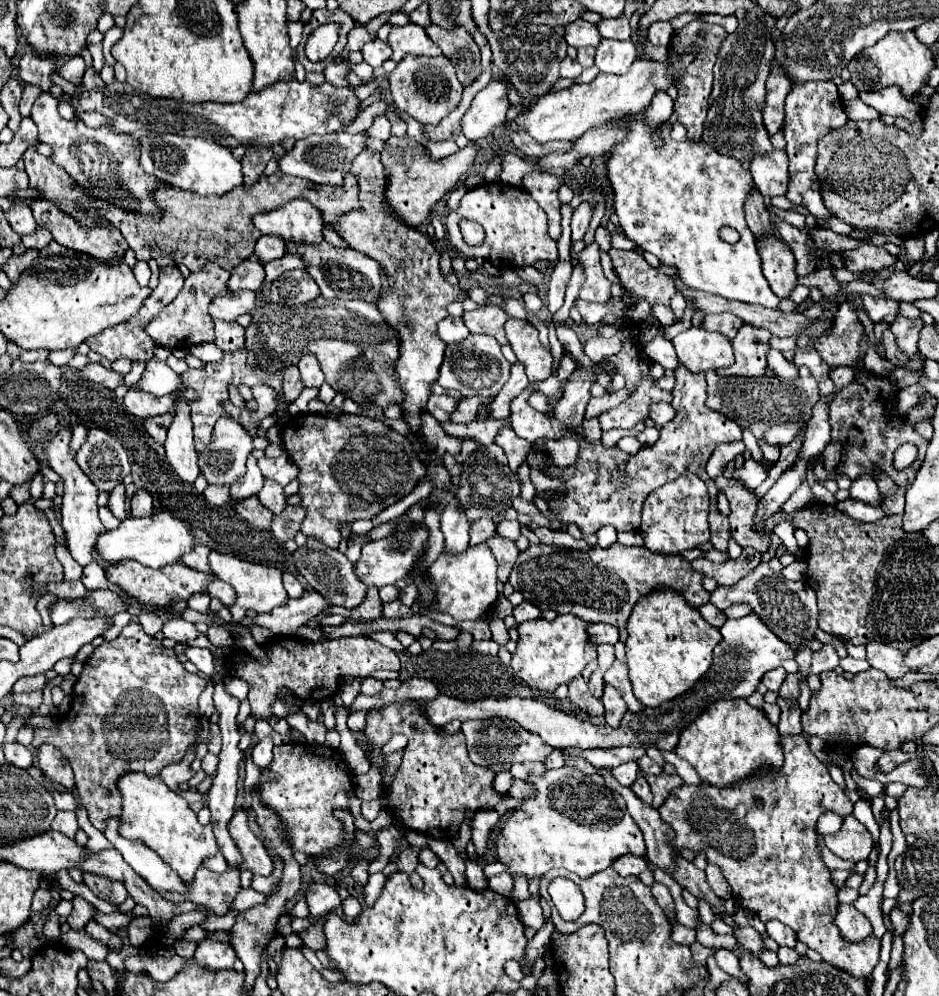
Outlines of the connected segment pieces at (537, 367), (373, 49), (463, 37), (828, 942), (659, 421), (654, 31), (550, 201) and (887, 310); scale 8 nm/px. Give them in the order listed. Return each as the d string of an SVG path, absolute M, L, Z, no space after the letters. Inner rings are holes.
M508 317L506 321L506 337L518 357L518 361L524 365L528 381L546 381L550 377L552 369L552 355L546 347L540 345L536 329L522 321Z
M374 39L374 41L370 41L370 43L366 43L366 45L362 47L362 55L364 55L364 61L376 69L376 67L380 67L386 59L392 57L392 49L390 49L390 45L388 45L386 41Z
M430 23L424 29L426 29L428 37L442 49L442 53L454 63L460 83L462 85L474 83L478 79L478 75L482 73L480 49L474 43L474 39L468 35L468 31L460 25L454 31L448 31L434 23Z
M788 735L782 737L784 749L784 765L776 775L752 775L752 779L744 779L744 783L736 783L736 787L712 787L712 785L680 785L670 791L668 799L658 807L660 817L666 825L676 833L676 841L672 839L672 847L678 851L690 849L696 855L700 849L706 855L706 861L720 867L722 875L732 887L732 895L736 903L744 909L756 913L762 923L770 919L778 919L788 925L798 941L806 943L810 949L816 949L824 961L848 971L850 975L870 977L872 969L880 959L880 939L870 935L860 943L844 941L840 929L834 923L838 913L838 887L834 887L830 869L824 865L820 849L818 849L818 819L826 811L834 811L840 817L848 817L852 813L852 801L846 793L832 781L828 767L810 751L806 735ZM754 799L760 799L760 805L754 805Z
M654 403L654 405L650 407L650 411L648 411L648 417L650 417L658 427L662 427L662 425L666 425L666 423L674 417L674 409L672 409L670 403Z
M652 23L648 27L648 41L654 45L660 45L660 47L668 47L672 33L674 33L674 29L670 23Z
M532 173L526 175L522 187L538 201L538 205L546 211L548 233L555 240L561 235L561 202L558 201L558 187L564 183L564 177L554 177L548 173Z
M860 295L862 297L862 307L866 309L868 317L874 323L880 323L886 315L898 315L898 303L882 297L872 297L872 295Z

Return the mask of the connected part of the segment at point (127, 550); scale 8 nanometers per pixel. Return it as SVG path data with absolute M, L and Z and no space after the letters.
M154 513L150 517L128 517L120 523L118 529L114 531L104 531L98 535L94 551L98 553L100 561L106 565L114 565L118 561L126 559L136 559L142 565L148 565L152 569L160 569L166 563L176 563L180 555L192 551L192 535L186 529L182 521L172 517L170 513Z

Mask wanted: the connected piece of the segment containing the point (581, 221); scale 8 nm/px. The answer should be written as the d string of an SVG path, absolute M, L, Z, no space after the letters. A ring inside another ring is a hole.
M576 211L572 215L572 237L578 241L583 239L584 233L588 231L588 223L590 223L590 215L588 213L582 213L582 211Z

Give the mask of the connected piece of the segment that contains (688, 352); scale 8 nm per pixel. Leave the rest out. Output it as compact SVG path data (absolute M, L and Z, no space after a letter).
M690 327L672 339L676 357L692 373L716 371L734 363L732 343L714 331Z

